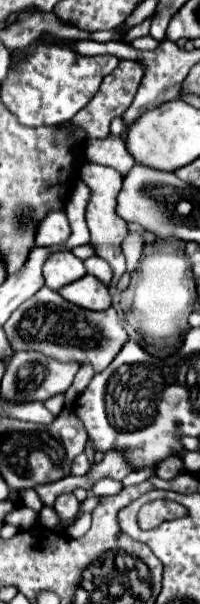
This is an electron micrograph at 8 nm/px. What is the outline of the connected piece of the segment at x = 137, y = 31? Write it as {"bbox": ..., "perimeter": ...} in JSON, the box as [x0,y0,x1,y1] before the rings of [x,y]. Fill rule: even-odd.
{"bbox":[126,17,152,43],"perimeter":[[[148,17],[148,19],[144,19],[140,25],[132,27],[132,29],[128,31],[128,35],[126,35],[126,41],[130,43],[130,41],[136,39],[136,37],[144,37],[144,35],[148,35],[148,31],[150,31],[150,21],[152,21],[152,17]]]}

